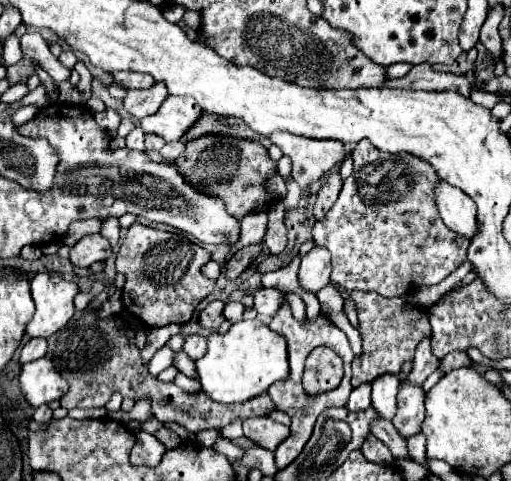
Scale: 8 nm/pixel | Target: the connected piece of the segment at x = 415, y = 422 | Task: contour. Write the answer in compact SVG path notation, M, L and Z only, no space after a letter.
M400 378L398 390L398 414L394 418L394 426L400 436L410 436L420 432L420 424L424 418L424 390L422 386L412 384L408 378Z

